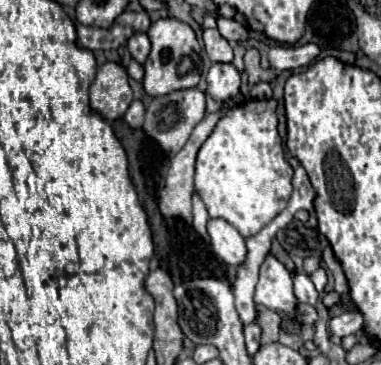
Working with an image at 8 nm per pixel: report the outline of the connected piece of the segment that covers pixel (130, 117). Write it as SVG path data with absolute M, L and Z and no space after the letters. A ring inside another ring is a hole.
M134 100L130 104L130 108L124 114L124 120L132 126L132 128L140 128L144 122L144 104L140 100Z

